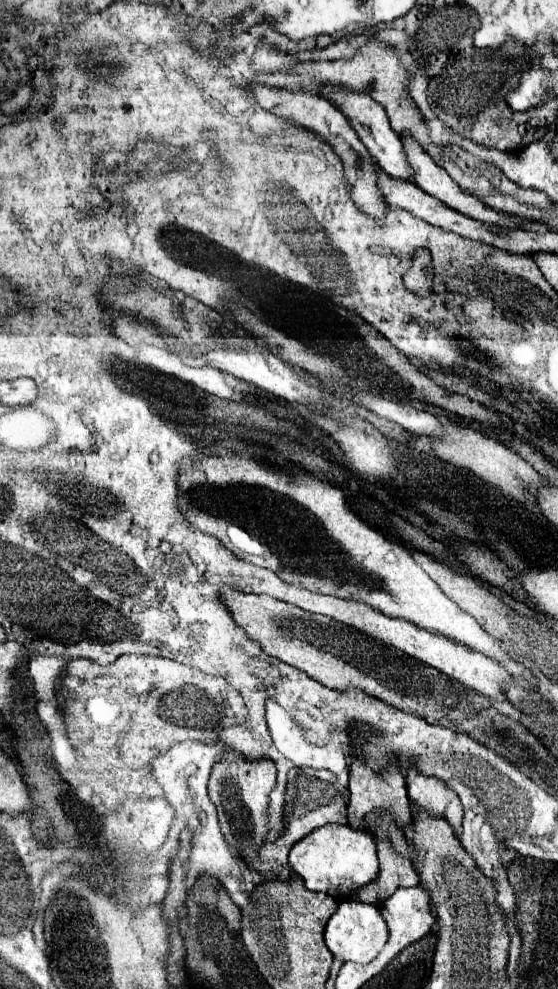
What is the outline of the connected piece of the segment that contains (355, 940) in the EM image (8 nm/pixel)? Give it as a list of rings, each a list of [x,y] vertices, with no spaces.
[[[355,900],[341,902],[325,928],[325,944],[335,956],[335,960],[339,962],[357,962],[357,964],[371,962],[379,954],[379,950],[385,946],[387,938],[389,938],[389,930],[379,908],[371,904],[355,902]]]

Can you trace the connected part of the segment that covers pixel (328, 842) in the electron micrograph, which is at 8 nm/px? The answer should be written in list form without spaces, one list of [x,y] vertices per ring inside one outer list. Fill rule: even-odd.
[[[327,824],[301,838],[289,852],[289,864],[293,872],[303,878],[307,890],[323,892],[337,900],[345,900],[349,894],[353,894],[355,888],[375,880],[379,872],[375,838],[371,832],[337,824]]]

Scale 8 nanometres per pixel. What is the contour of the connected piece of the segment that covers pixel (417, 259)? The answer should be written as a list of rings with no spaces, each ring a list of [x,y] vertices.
[[[419,248],[413,254],[413,264],[403,276],[403,284],[407,290],[411,290],[415,296],[429,296],[433,288],[433,266],[431,266],[431,254],[427,248]]]

